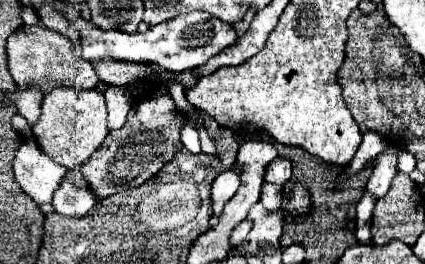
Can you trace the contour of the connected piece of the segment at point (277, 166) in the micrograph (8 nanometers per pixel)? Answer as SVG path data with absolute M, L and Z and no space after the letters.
M277 157L269 163L269 167L265 169L265 183L273 183L273 185L283 185L291 179L291 161Z

